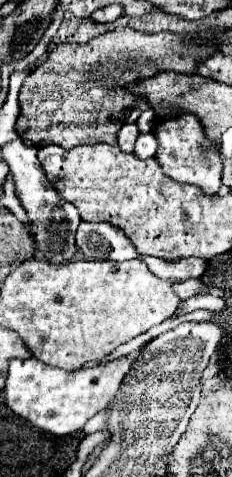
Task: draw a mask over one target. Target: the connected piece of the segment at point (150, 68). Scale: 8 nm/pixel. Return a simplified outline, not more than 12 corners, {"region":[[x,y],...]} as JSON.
{"region":[[118,27],[62,43],[24,83],[36,147],[116,145],[124,89],[216,49]]}

